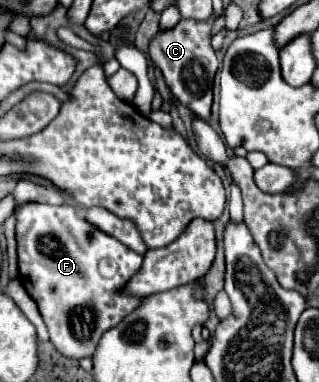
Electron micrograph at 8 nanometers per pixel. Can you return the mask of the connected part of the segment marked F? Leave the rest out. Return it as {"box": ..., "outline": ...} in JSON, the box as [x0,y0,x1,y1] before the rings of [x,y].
{"box":[17,203,143,359],"outline":[[[39,203],[21,205],[17,211],[17,253],[21,259],[19,263],[21,283],[29,293],[29,297],[37,303],[53,345],[65,357],[71,359],[91,357],[101,335],[107,329],[119,325],[123,317],[127,317],[143,303],[143,297],[123,293],[123,287],[141,269],[143,257],[133,249],[125,247],[115,237],[109,237],[103,231],[89,225],[71,205],[59,205],[59,207]]]}

